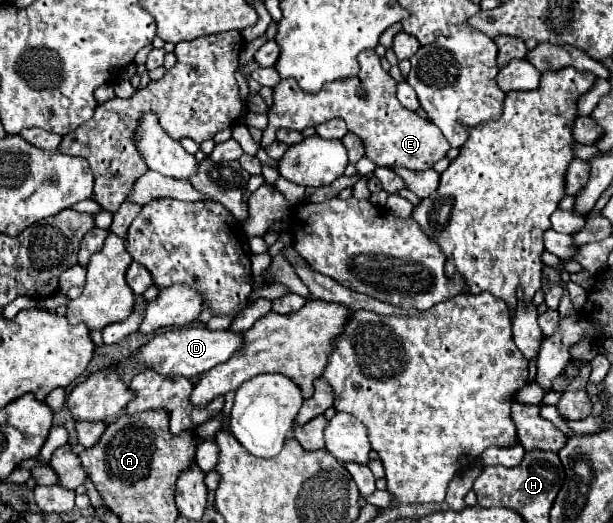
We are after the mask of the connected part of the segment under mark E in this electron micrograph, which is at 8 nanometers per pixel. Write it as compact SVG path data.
M363 51L359 53L359 73L355 77L347 77L347 81L334 81L328 83L319 91L319 93L303 93L297 85L297 81L281 81L275 89L273 89L273 107L269 109L269 125L263 131L263 141L261 147L271 145L271 141L275 139L277 129L285 127L285 129L295 129L295 131L305 131L307 127L315 127L323 121L327 121L329 117L341 117L347 123L347 129L351 133L355 133L363 145L365 145L365 157L369 157L375 165L379 167L407 167L413 171L423 171L433 167L439 159L443 159L447 155L447 151L451 149L449 141L443 137L443 133L427 119L421 119L417 113L405 109L403 105L399 105L399 99L395 97L395 79L381 67L381 59L377 57L375 51Z

